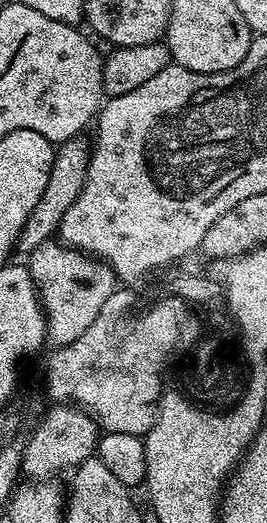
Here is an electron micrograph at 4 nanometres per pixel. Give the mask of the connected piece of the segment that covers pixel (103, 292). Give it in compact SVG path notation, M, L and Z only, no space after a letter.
M60 242L39 245L27 256L27 267L45 310L47 340L53 346L69 344L79 338L98 317L103 302L111 298L119 284L118 277L102 260Z

